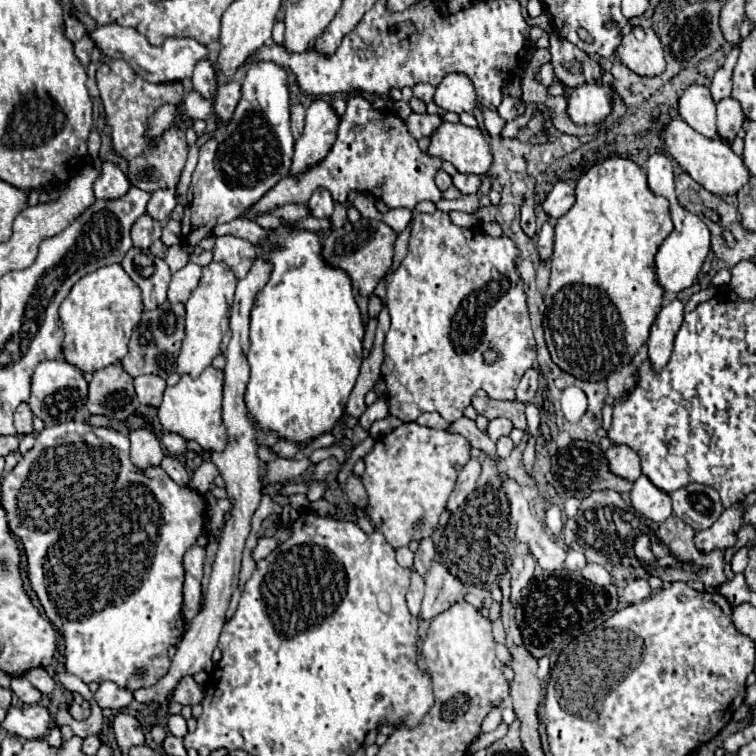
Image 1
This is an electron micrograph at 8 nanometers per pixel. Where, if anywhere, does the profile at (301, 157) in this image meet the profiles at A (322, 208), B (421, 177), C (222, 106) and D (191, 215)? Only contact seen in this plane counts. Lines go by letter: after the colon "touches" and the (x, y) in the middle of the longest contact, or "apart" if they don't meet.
A: apart
B: touches (327, 151)
C: apart
D: touches (292, 156)

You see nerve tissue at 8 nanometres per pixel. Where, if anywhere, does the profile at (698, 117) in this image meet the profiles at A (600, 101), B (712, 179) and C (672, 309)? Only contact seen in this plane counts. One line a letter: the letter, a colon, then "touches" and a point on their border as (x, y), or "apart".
A: apart
B: touches (696, 130)
C: apart

